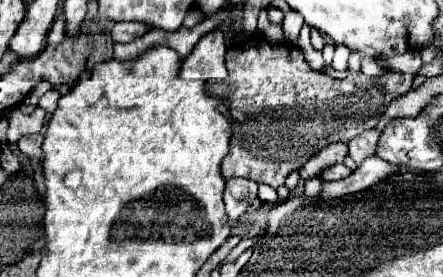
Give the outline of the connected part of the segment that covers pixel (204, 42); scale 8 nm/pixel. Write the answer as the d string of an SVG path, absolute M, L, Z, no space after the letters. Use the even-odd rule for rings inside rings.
M220 28L212 30L210 34L202 36L200 42L194 46L192 54L184 58L182 64L182 78L202 78L206 82L218 82L226 78L226 66L224 66L224 32Z

